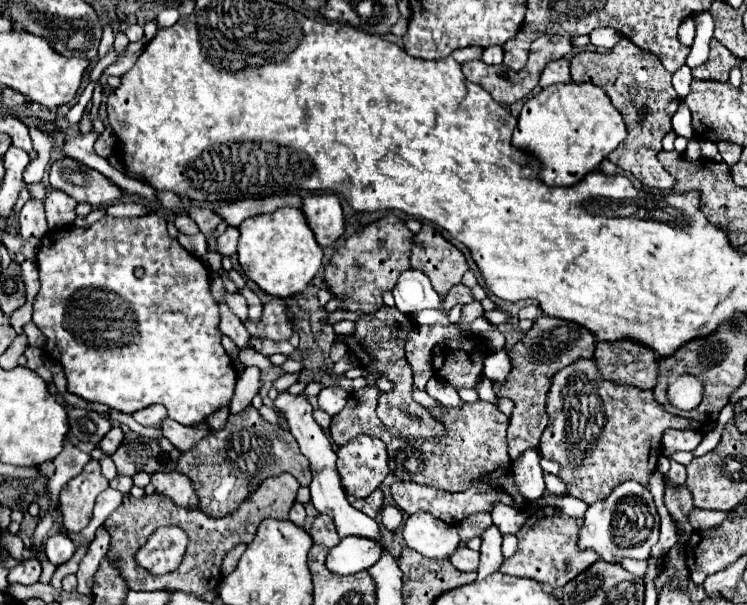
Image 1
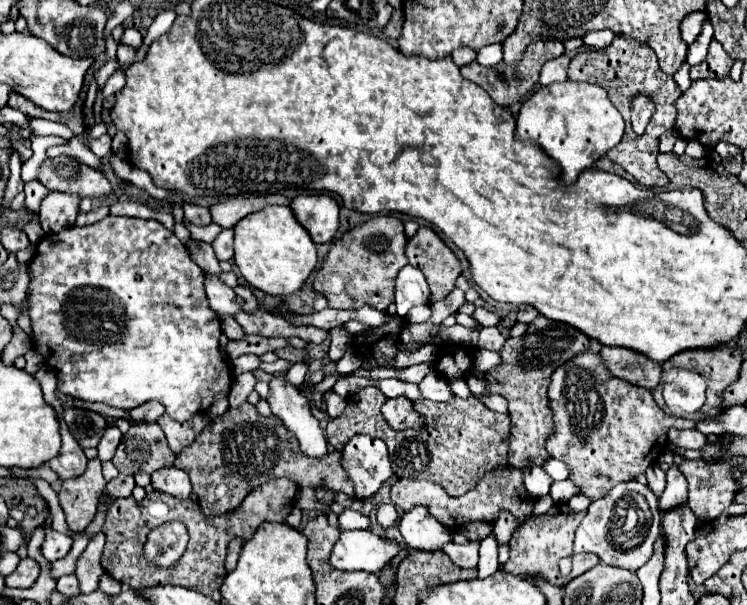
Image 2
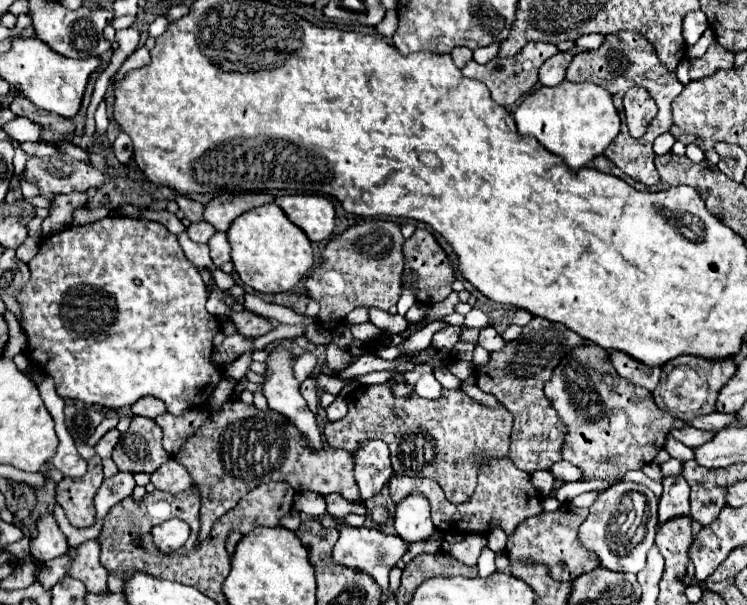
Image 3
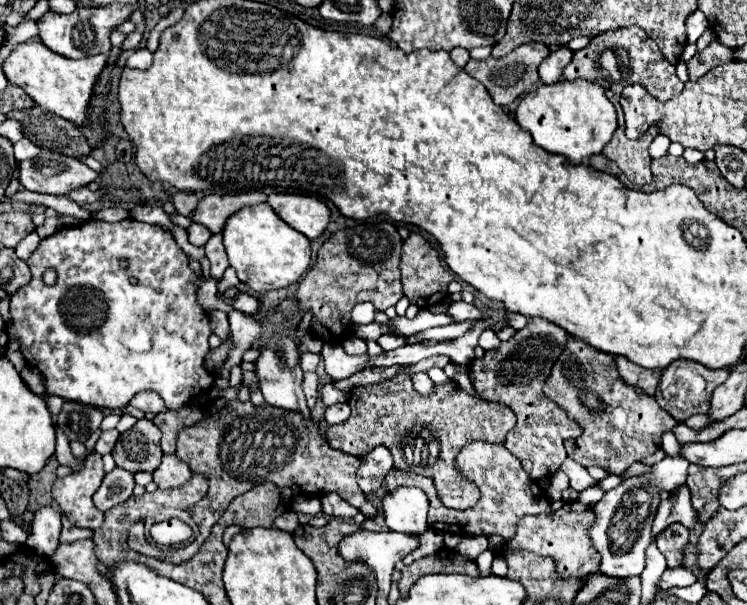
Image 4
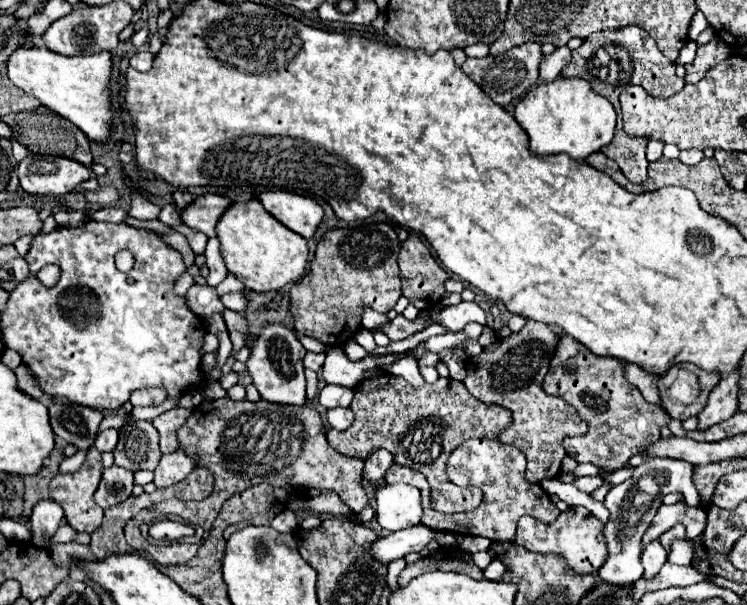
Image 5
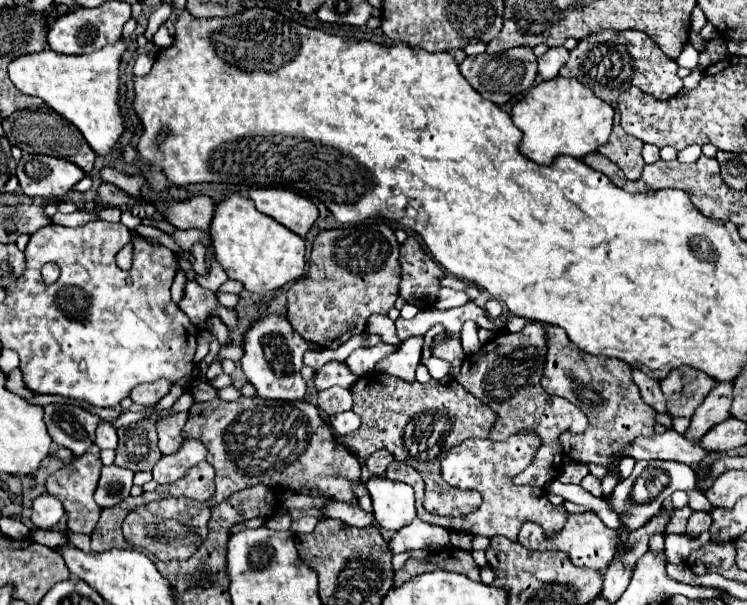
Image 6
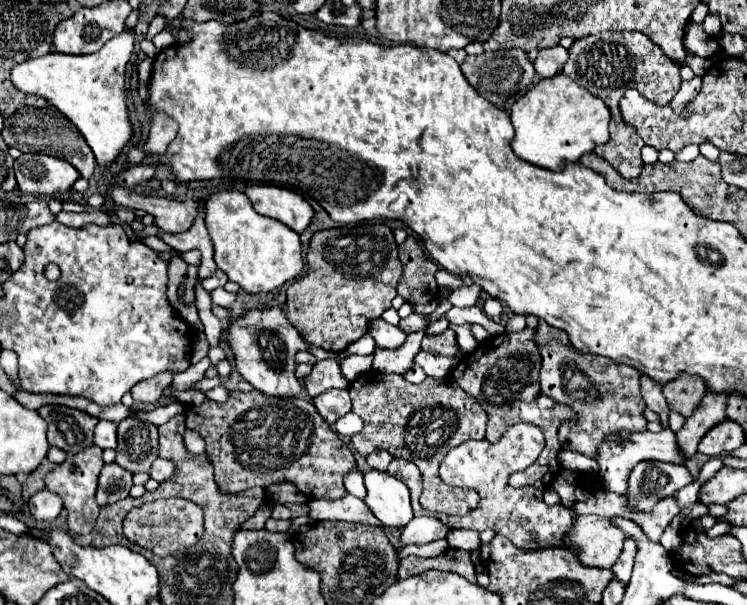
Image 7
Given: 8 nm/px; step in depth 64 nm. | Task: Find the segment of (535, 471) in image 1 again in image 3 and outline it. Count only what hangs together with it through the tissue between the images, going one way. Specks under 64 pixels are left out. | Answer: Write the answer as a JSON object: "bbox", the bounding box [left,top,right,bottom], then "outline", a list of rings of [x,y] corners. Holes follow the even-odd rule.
{"bbox":[530,470,554,496],"outline":[[[536,470],[530,474],[530,484],[536,488],[536,492],[548,496],[550,490],[554,488],[554,476],[548,470]]]}

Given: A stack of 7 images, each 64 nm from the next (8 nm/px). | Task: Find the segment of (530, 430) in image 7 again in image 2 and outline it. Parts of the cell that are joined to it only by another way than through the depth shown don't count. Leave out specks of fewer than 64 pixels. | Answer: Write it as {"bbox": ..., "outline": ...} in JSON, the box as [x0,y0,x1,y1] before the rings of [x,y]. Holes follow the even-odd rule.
{"bbox":[392,466,534,530],"outline":[[[506,466],[494,472],[488,472],[478,484],[476,488],[472,488],[470,492],[466,492],[464,496],[448,496],[446,492],[442,492],[442,488],[438,484],[430,484],[428,480],[410,480],[410,478],[402,478],[392,486],[392,502],[408,512],[408,508],[416,508],[416,506],[426,506],[430,510],[430,514],[440,520],[444,526],[458,530],[462,524],[466,522],[474,522],[474,520],[488,520],[494,522],[500,510],[508,510],[518,518],[526,518],[532,512],[532,504],[534,498],[528,496],[528,492],[524,492],[524,484],[522,484],[522,472],[518,468]]]}

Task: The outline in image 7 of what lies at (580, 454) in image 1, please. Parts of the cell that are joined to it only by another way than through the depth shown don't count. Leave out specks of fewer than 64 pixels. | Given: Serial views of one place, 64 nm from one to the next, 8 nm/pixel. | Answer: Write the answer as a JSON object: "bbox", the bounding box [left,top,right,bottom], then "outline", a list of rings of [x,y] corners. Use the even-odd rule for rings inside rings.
{"bbox":[536,320,648,456],"outline":[[[540,320],[536,328],[536,342],[542,348],[542,370],[540,370],[540,386],[546,396],[552,400],[560,400],[576,412],[580,412],[580,424],[562,424],[560,428],[560,444],[572,452],[584,456],[598,456],[600,444],[608,440],[612,434],[620,432],[644,432],[648,420],[644,418],[644,400],[640,396],[640,372],[626,364],[616,364],[604,356],[584,354],[568,342],[564,330],[556,330],[544,320]]]}

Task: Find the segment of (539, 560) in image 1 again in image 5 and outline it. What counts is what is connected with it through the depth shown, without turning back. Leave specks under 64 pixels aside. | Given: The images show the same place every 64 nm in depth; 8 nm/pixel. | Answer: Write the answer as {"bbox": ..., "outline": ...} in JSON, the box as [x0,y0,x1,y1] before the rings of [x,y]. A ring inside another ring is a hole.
{"bbox":[514,506,604,574],"outline":[[[572,506],[560,512],[560,516],[552,524],[544,524],[542,520],[536,520],[532,516],[522,516],[514,544],[524,546],[530,552],[558,554],[566,560],[572,572],[594,574],[598,572],[600,564],[604,564],[604,540],[600,540],[600,528],[602,522],[590,510],[586,510],[584,506]]]}

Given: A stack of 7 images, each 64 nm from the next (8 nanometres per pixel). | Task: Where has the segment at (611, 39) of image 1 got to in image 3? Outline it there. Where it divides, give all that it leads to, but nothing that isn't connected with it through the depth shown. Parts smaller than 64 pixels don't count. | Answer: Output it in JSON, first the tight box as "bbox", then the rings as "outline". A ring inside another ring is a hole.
{"bbox":[576,34,606,50],"outline":[[[586,34],[586,36],[580,36],[580,38],[576,40],[576,46],[586,48],[586,50],[594,50],[594,48],[602,46],[602,40],[604,40],[604,38],[606,38],[604,34]]]}

